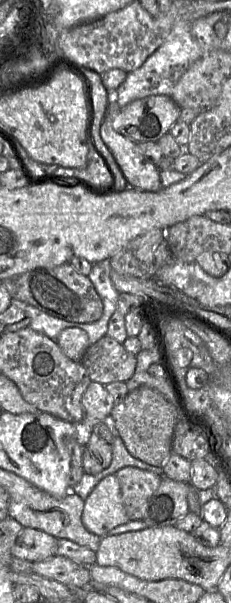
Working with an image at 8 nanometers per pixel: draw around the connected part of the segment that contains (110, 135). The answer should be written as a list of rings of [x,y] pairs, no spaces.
[[[110,92],[110,102],[100,127],[100,136],[114,156],[129,187],[148,192],[163,188],[160,169],[140,152],[137,143],[126,138],[113,128],[113,121],[120,108]]]

